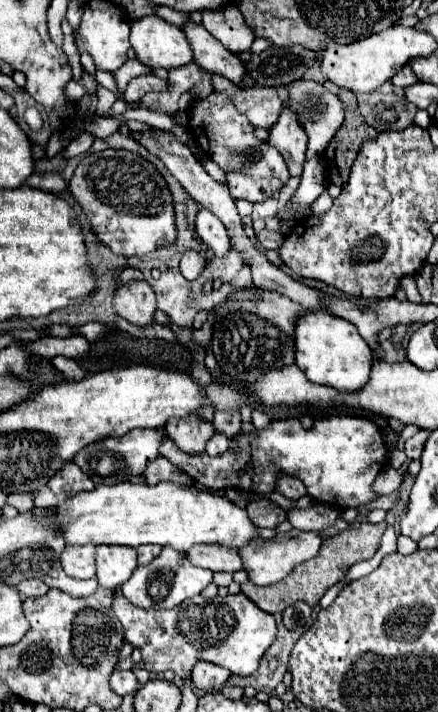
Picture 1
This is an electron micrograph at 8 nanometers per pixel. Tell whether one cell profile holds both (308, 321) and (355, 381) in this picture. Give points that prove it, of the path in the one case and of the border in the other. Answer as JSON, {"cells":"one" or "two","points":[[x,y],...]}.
{"cells":"one","points":[[353,374]]}

